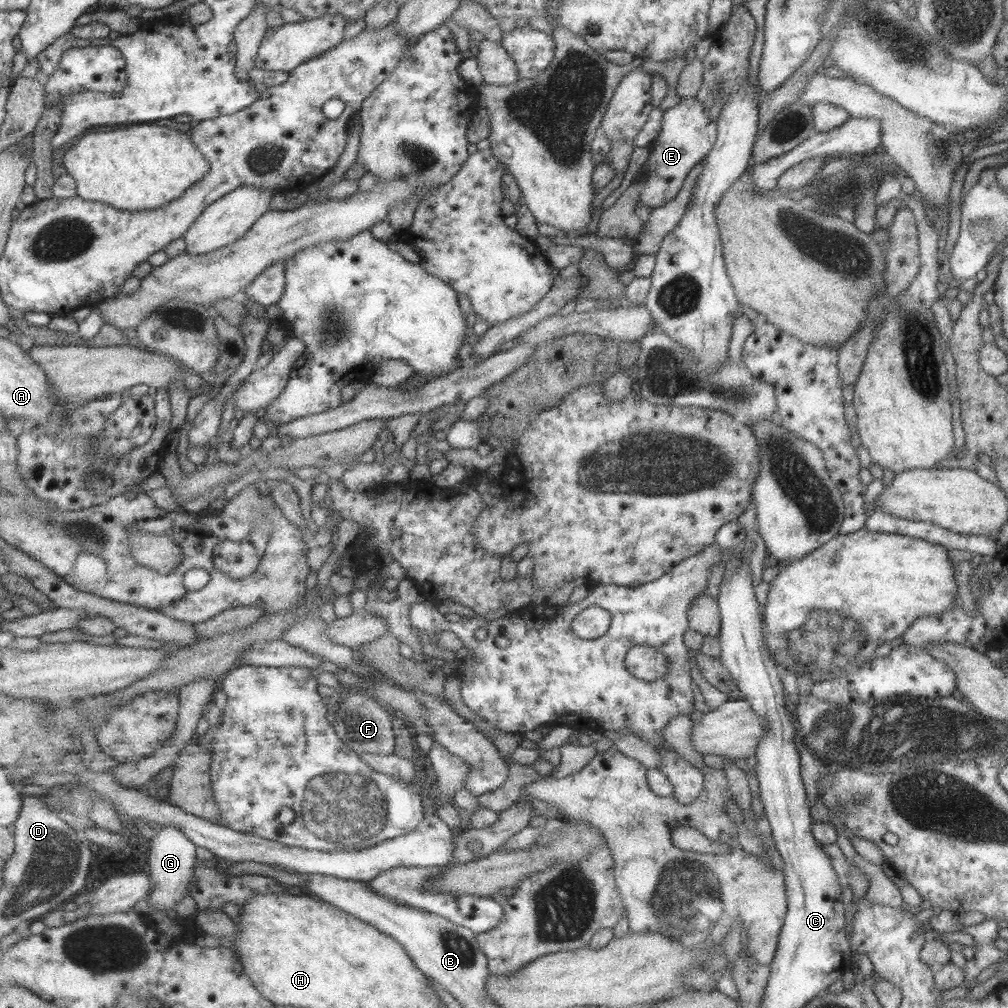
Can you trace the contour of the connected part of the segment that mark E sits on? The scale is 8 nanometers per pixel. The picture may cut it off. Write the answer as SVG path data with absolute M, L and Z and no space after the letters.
M681 97L679 104L665 109L661 130L649 147L649 164L646 170L643 169L644 177L641 178L643 182L647 179L647 183L640 190L638 200L648 207L657 208L675 197L691 167L706 156L716 137L716 123L703 112L695 97Z

